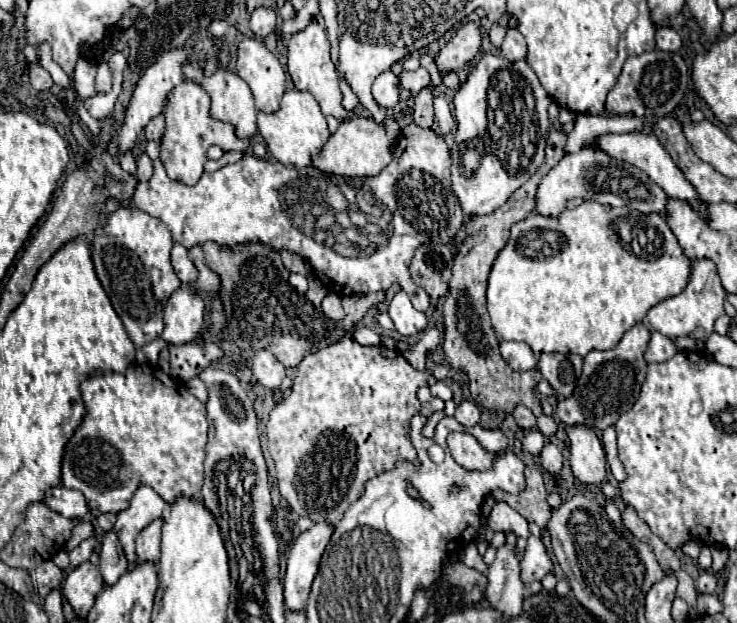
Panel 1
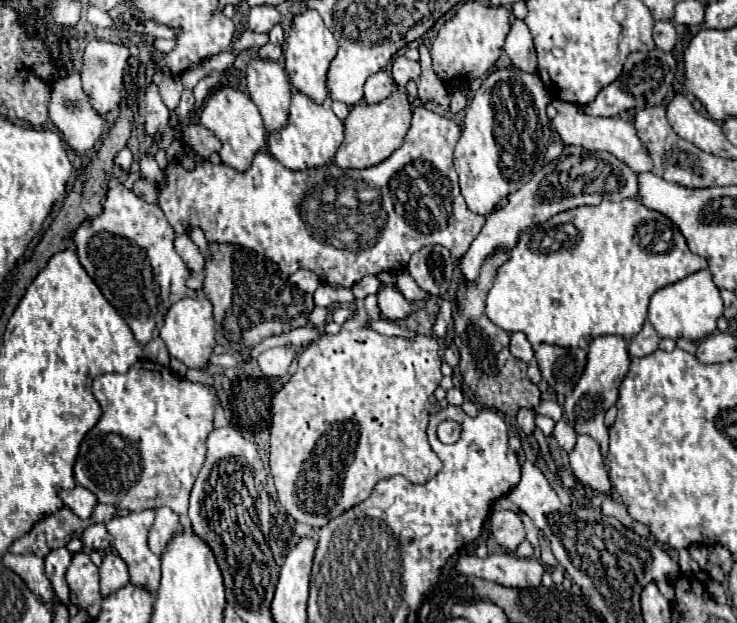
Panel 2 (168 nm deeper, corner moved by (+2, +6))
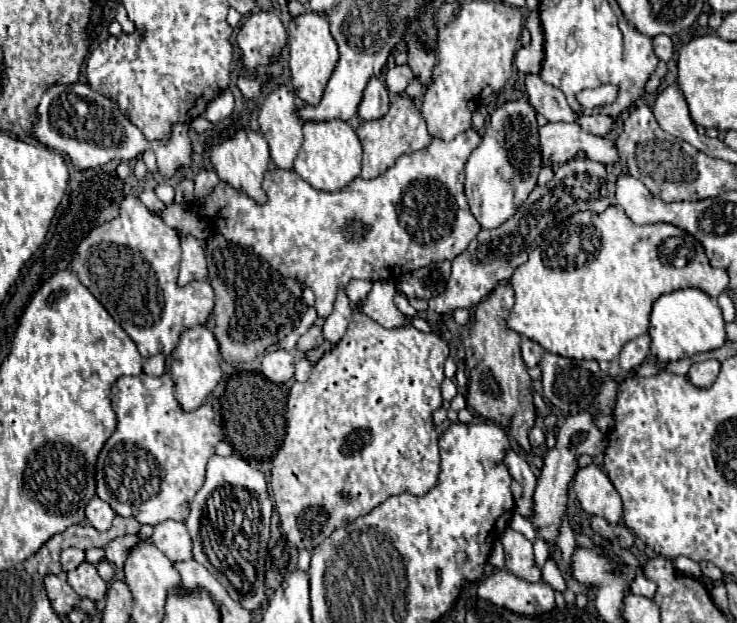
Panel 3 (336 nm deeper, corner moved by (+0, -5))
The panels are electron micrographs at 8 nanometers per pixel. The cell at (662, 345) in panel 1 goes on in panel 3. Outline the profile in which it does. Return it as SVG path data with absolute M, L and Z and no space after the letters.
M645 333L623 347L623 351L619 355L619 365L625 371L635 371L649 353L651 353L651 337L649 337L649 333Z

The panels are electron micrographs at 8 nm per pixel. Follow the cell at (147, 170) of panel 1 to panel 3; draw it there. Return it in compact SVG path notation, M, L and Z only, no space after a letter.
M159 183L159 185L155 187L155 195L157 195L157 199L159 199L161 203L171 205L171 203L173 203L173 197L175 197L173 185L169 185L169 183Z

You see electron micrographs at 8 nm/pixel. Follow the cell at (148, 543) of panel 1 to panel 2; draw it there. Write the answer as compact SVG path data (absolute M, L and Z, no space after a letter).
M165 506L157 508L155 514L157 514L155 516L155 524L153 524L151 532L149 532L149 548L151 548L151 552L155 552L155 554L161 556L165 552L169 540L177 532L183 530L183 524L179 522L179 516L173 510L165 508Z

